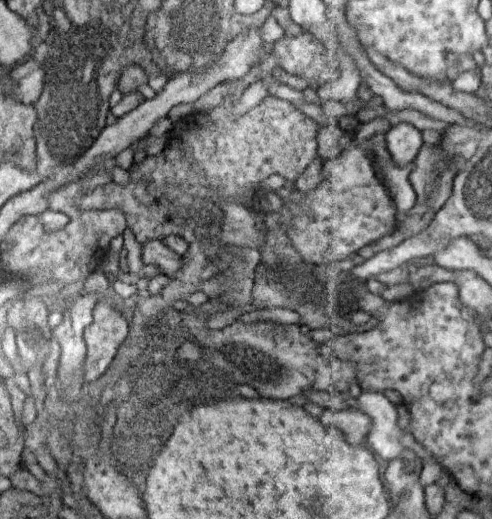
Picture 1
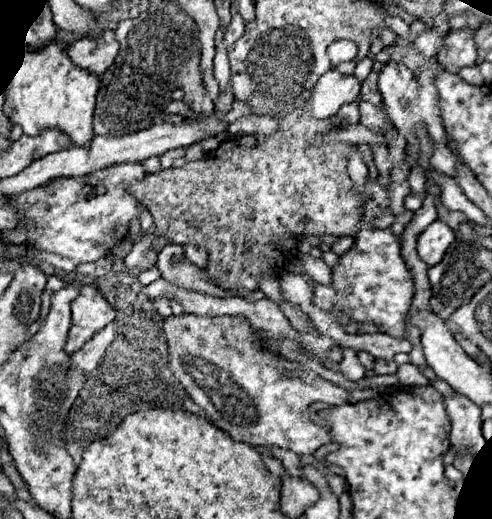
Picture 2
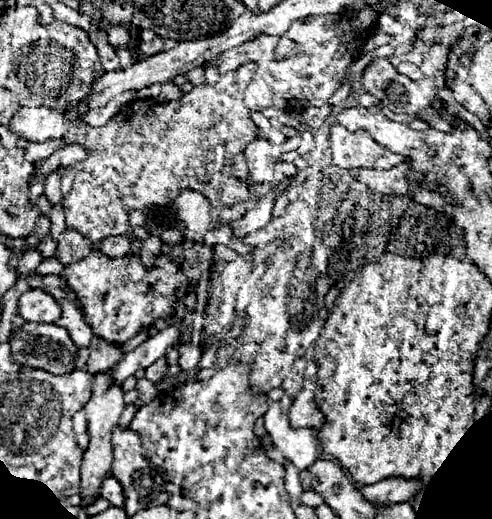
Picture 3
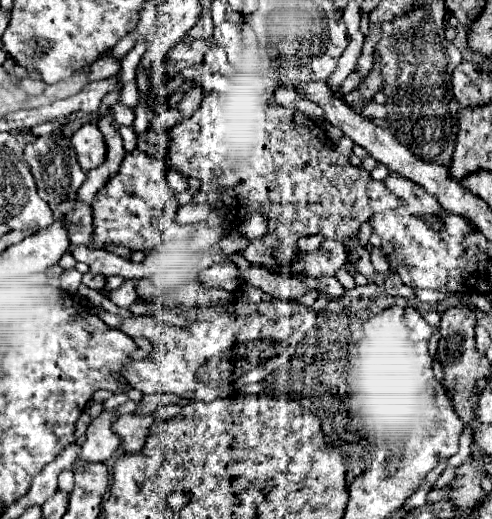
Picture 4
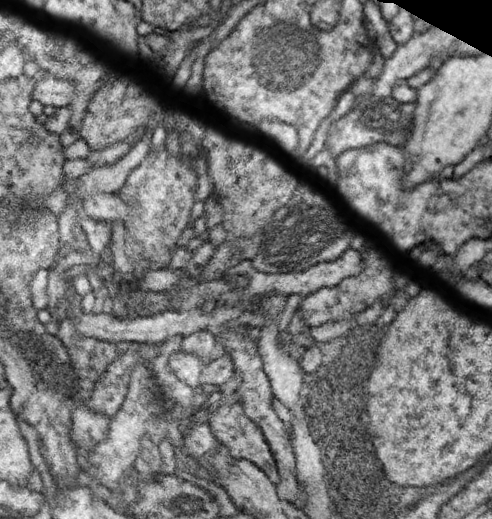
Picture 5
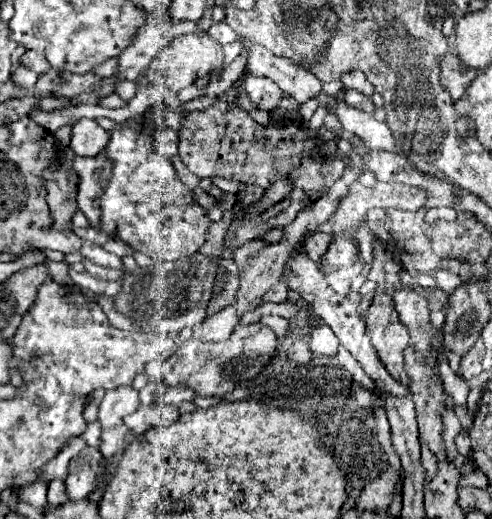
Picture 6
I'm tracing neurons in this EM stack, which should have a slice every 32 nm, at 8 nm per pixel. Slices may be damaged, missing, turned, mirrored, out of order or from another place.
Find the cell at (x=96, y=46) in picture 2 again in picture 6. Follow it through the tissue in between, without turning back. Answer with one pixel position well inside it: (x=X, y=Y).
(x=456, y=80)

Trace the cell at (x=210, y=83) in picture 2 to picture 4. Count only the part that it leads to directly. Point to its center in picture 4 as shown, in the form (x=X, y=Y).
(x=353, y=81)

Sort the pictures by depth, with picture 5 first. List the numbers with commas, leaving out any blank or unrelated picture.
5, 6, 1, 3, 4, 2

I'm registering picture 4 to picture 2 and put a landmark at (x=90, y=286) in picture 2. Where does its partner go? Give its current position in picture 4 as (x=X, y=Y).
(x=397, y=309)

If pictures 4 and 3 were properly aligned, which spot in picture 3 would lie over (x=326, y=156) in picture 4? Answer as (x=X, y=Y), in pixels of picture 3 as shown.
(x=171, y=109)

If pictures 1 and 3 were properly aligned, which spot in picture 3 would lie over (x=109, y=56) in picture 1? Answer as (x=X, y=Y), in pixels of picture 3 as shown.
(x=114, y=9)

